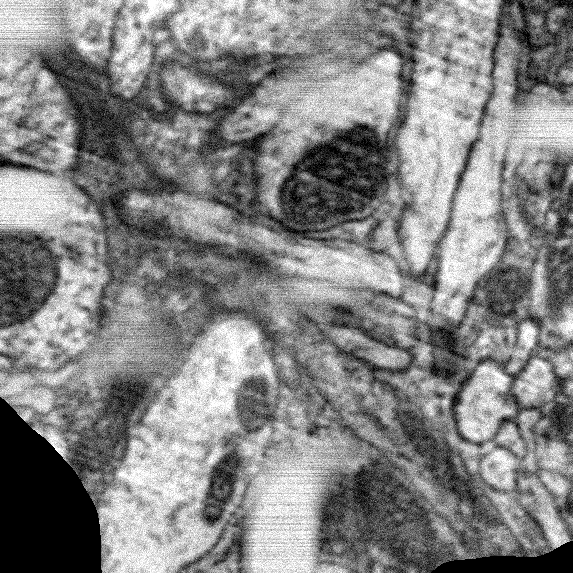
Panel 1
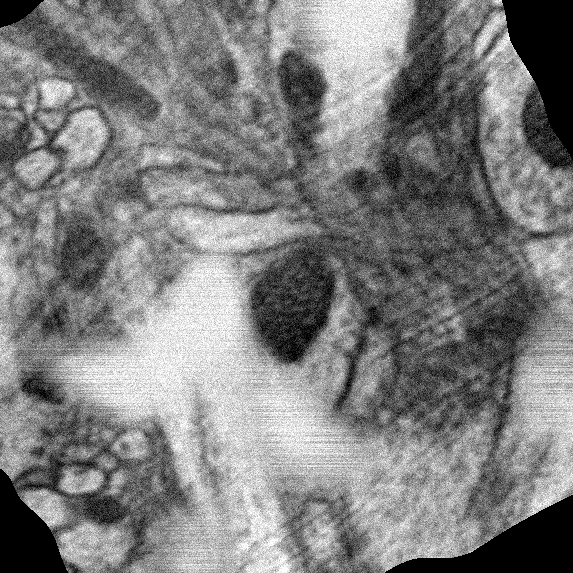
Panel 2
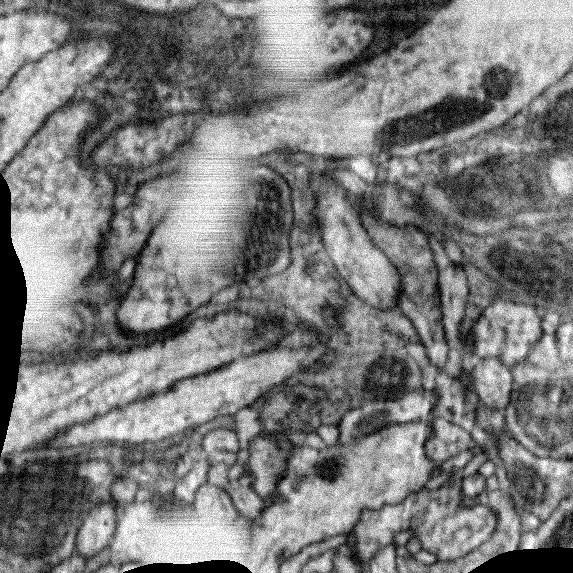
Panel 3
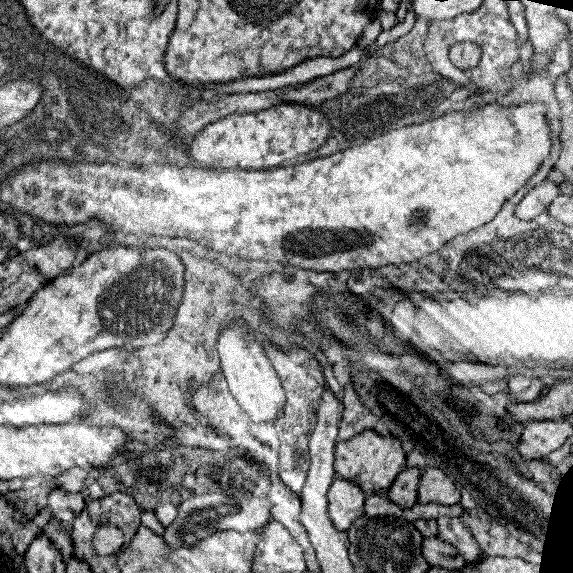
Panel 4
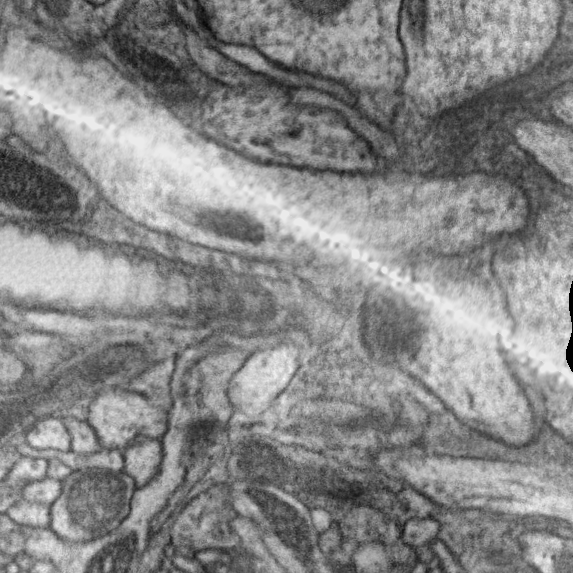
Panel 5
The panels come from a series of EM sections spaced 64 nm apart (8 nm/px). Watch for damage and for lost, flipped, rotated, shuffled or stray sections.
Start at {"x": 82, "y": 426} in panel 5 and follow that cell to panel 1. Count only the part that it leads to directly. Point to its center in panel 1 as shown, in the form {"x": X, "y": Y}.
{"x": 508, "y": 435}

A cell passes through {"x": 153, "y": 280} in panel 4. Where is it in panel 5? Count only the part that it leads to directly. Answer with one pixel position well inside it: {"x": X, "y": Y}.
{"x": 443, "y": 347}

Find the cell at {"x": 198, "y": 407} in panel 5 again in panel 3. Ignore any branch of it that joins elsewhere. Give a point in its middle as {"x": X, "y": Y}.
{"x": 407, "y": 249}

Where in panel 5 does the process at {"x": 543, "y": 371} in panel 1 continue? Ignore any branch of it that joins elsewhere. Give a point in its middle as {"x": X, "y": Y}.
{"x": 143, "y": 454}

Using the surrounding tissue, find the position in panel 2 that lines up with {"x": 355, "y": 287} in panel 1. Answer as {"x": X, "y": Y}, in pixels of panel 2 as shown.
{"x": 228, "y": 212}

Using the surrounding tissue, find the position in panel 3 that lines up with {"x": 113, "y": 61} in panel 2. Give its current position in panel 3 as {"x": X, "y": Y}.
{"x": 572, "y": 272}

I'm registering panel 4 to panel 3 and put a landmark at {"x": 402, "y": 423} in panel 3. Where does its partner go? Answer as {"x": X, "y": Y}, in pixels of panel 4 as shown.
{"x": 245, "y": 524}

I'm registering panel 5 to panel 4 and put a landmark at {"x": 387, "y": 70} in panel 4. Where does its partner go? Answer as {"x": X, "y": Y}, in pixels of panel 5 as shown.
{"x": 168, "y": 35}

